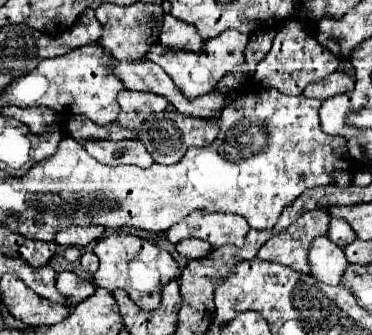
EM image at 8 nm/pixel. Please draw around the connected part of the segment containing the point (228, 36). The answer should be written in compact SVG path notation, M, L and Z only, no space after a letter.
M224 30L222 34L218 34L216 38L206 40L204 44L204 52L196 54L196 52L186 52L186 50L166 50L160 44L154 44L154 50L150 50L146 54L148 60L160 64L164 68L164 72L174 80L174 84L182 90L182 94L186 98L200 98L204 94L210 94L210 90L218 88L218 82L230 74L230 70L242 66L242 62L246 62L244 58L244 48L246 48L246 40L248 36L236 30Z

